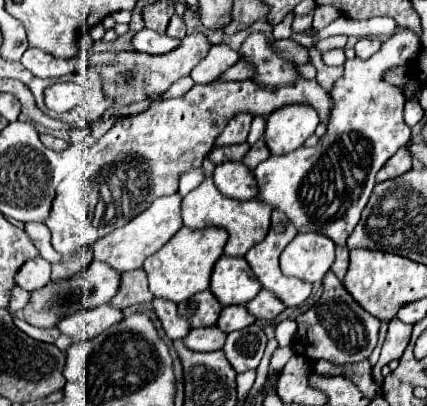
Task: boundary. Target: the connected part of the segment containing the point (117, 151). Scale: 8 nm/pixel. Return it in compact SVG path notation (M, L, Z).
M299 77L299 81L291 87L281 87L281 89L259 89L253 81L215 81L209 85L193 85L183 97L179 99L169 99L161 103L153 103L147 111L125 117L117 121L85 155L85 165L91 167L91 177L85 175L71 193L57 193L51 215L47 217L45 225L51 229L51 245L55 251L61 255L73 255L81 247L91 247L103 233L111 233L117 227L127 225L131 219L141 215L157 197L173 195L177 193L179 177L185 171L199 169L207 153L213 149L215 139L221 135L229 119L233 119L237 113L251 113L251 115L263 115L267 117L269 113L285 107L285 105L311 105L317 109L319 119L323 125L329 123L331 111L333 111L333 99L331 95L315 81L307 81Z

